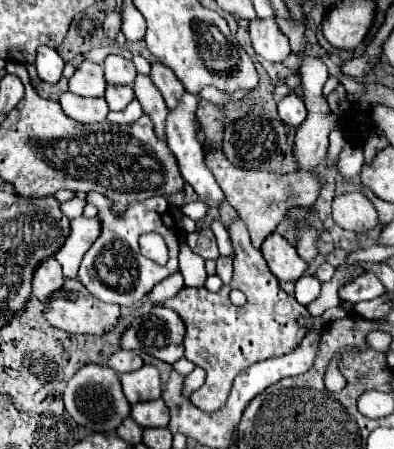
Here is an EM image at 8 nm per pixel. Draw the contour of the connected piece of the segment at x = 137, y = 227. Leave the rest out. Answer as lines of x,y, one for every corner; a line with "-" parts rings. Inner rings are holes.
91,191
87,195
87,203
93,203
99,209
97,219
101,223
101,235
91,245
91,249
85,253
81,267
79,267
79,281
89,289
89,293
93,293
95,297
99,297
101,301
107,301
107,303
133,305
133,303
141,301
143,295
147,295
159,281
163,281
167,275
171,275
173,271
179,269
179,265
177,265
177,253
179,253
177,235
181,235
181,231
179,231
177,223
175,223
175,231
173,231
173,227
169,227
165,223
165,217
155,213
153,209
149,209
145,203
131,205
127,209
125,217
117,219
109,211
109,201
105,201
105,197
97,191
-
149,231
157,231
169,247
169,261
165,267
153,263
151,259
147,259
139,253
137,241
143,233
149,233

